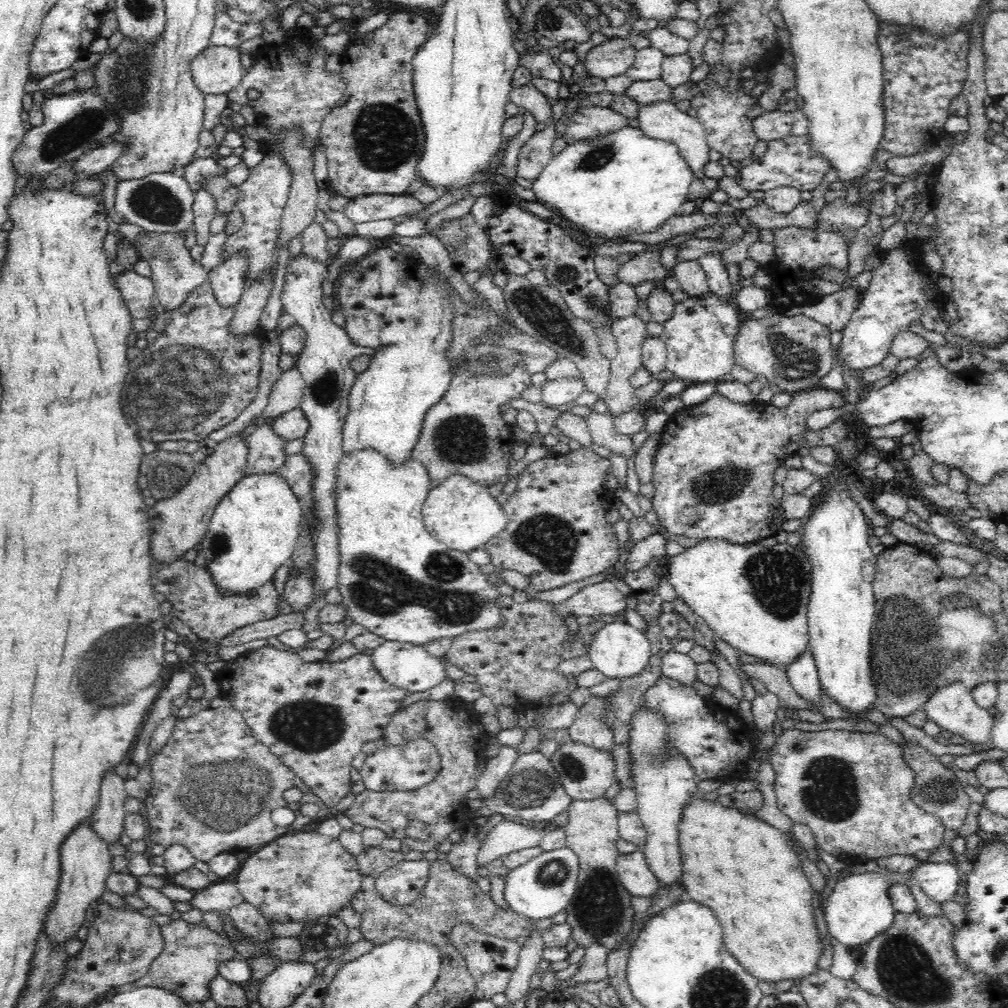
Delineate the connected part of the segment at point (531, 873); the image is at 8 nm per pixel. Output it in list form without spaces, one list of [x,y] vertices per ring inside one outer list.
[[[567,846],[540,853],[524,864],[510,870],[505,878],[504,898],[511,910],[529,920],[553,917],[569,905],[575,895],[579,876],[579,860],[576,853]]]

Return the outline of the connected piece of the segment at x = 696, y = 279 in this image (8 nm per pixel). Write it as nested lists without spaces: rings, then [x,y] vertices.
[[[697,260],[676,262],[667,272],[668,276],[674,277],[679,282],[680,290],[684,291],[692,299],[705,297],[710,292],[706,273]]]

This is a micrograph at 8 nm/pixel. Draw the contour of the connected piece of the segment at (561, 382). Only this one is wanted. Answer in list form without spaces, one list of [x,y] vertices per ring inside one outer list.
[[[564,377],[553,381],[547,380],[541,390],[542,404],[546,406],[566,405],[584,392],[584,379],[583,377]]]

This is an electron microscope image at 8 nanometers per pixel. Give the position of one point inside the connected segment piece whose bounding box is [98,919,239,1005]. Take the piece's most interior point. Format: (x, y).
(191, 953)

